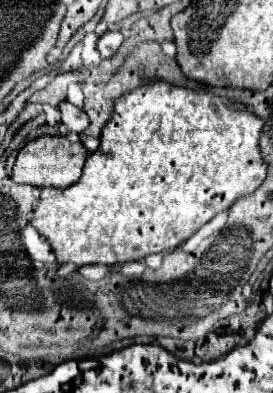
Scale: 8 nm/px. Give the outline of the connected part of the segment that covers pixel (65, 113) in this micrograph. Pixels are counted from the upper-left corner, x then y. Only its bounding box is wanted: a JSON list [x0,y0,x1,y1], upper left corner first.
[58,101,90,135]

